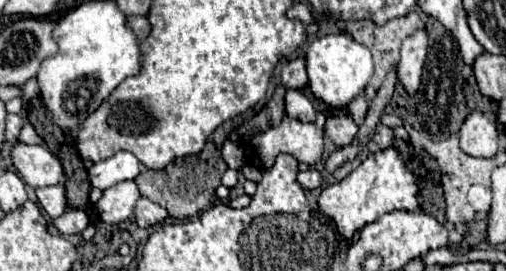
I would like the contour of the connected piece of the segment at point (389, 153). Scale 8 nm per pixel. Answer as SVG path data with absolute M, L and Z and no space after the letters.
M389 147L379 153L371 153L343 181L337 181L327 189L323 189L317 203L319 203L319 211L329 219L333 219L341 241L347 245L351 243L355 231L359 231L367 223L377 221L381 215L391 211L415 211L419 207L415 177L403 167L403 159L395 147Z

